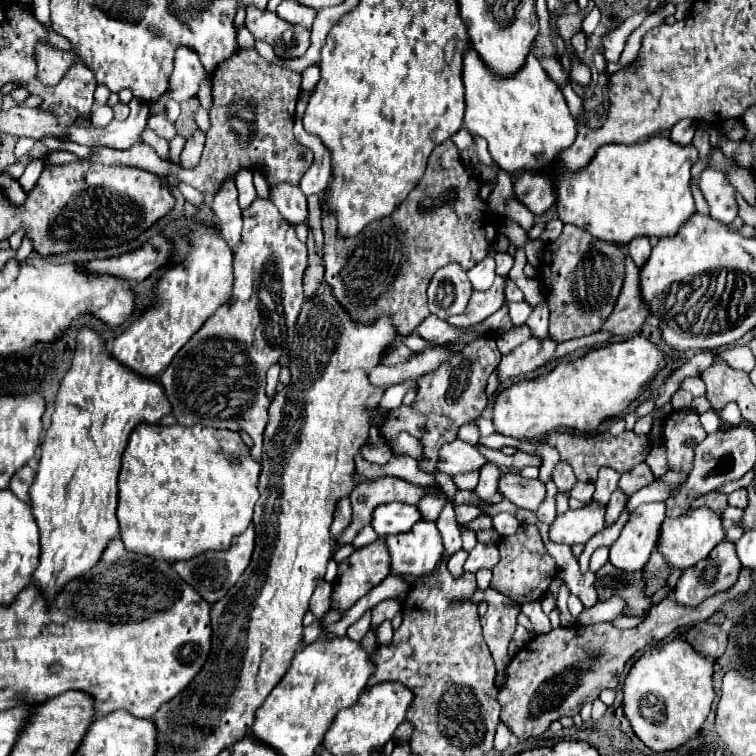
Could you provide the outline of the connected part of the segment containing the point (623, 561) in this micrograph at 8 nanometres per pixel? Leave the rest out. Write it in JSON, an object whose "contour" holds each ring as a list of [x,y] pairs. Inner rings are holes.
{"contour":[[[646,503],[630,513],[618,541],[610,547],[610,563],[616,569],[634,573],[644,567],[658,541],[658,529],[666,517],[664,513],[664,503]]]}

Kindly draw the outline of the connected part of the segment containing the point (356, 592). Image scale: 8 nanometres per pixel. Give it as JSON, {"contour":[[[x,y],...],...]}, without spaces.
{"contour":[[[376,539],[368,547],[356,549],[338,565],[338,573],[332,603],[346,611],[390,575],[390,553],[386,541]]]}

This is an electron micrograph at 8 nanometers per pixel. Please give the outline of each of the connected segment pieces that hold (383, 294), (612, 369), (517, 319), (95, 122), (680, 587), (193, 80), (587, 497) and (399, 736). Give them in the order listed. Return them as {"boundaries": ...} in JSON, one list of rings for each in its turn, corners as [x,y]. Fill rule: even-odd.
{"boundaries":[[[[448,139],[432,151],[422,179],[408,193],[408,197],[396,207],[396,211],[364,227],[360,235],[342,237],[336,231],[332,231],[332,211],[328,211],[322,217],[324,281],[332,287],[332,295],[344,307],[344,311],[352,319],[364,325],[370,325],[380,317],[390,317],[398,335],[402,337],[410,335],[416,329],[416,325],[426,315],[430,315],[428,307],[424,307],[424,299],[426,299],[426,287],[432,275],[448,263],[458,263],[462,265],[464,271],[468,271],[480,259],[486,257],[488,249],[492,247],[492,241],[498,235],[496,227],[500,219],[490,213],[486,201],[476,199],[478,187],[480,187],[480,181],[476,179],[476,173],[464,167],[456,145],[452,143],[452,139]]],[[[638,335],[634,339],[614,341],[600,349],[588,351],[576,361],[562,361],[558,367],[554,367],[554,371],[540,375],[538,379],[510,385],[494,403],[492,421],[500,435],[526,441],[540,439],[560,429],[594,433],[602,421],[620,417],[664,367],[666,355],[646,337]]],[[[506,303],[506,307],[508,307],[510,319],[512,319],[514,325],[524,325],[526,319],[528,319],[528,315],[532,313],[532,307],[526,305],[526,303],[524,305],[510,305],[510,303]]],[[[96,103],[93,104],[91,109],[91,125],[94,127],[105,127],[113,120],[112,109],[106,106],[100,106]]],[[[724,541],[724,543],[720,543],[720,547],[714,547],[714,551],[708,555],[708,559],[696,563],[696,567],[688,567],[682,571],[678,585],[674,589],[674,599],[678,605],[696,607],[706,597],[712,597],[712,595],[732,587],[738,579],[738,573],[740,573],[740,559],[736,559],[736,545],[730,541]]],[[[180,47],[180,51],[176,51],[176,57],[174,57],[174,71],[170,75],[168,95],[174,101],[182,103],[198,93],[202,79],[210,81],[196,51],[188,49],[188,47]]],[[[576,483],[570,491],[570,497],[578,499],[578,501],[584,501],[584,503],[590,503],[592,501],[592,493],[594,493],[594,483]]],[[[402,723],[402,725],[394,731],[392,741],[394,741],[396,745],[406,745],[406,743],[410,741],[410,737],[412,737],[412,725],[410,725],[410,723]]]]}

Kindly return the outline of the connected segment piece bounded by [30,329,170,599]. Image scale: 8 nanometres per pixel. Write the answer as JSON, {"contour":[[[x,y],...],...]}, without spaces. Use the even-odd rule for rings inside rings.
{"contour":[[[82,329],[78,333],[74,361],[68,375],[60,383],[60,391],[56,395],[56,409],[52,413],[52,425],[46,431],[46,439],[42,443],[42,457],[36,481],[30,487],[32,513],[40,527],[42,545],[40,565],[34,571],[34,583],[36,587],[40,587],[46,599],[54,599],[60,587],[64,587],[72,579],[78,579],[84,571],[88,571],[88,567],[94,567],[100,561],[100,555],[104,553],[108,541],[120,533],[116,519],[116,483],[126,441],[136,425],[158,423],[168,413],[168,399],[164,401],[164,391],[160,383],[130,373],[124,365],[112,359],[110,353],[104,349],[102,339],[92,329]]]}

